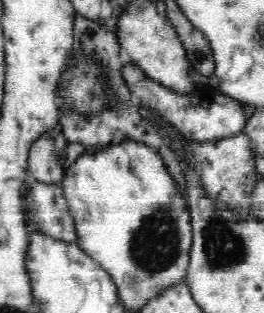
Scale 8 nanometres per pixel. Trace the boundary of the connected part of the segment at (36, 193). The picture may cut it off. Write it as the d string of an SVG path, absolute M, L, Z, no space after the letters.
M30 179L24 188L23 200L26 221L32 232L63 243L76 243L73 218L61 184Z

